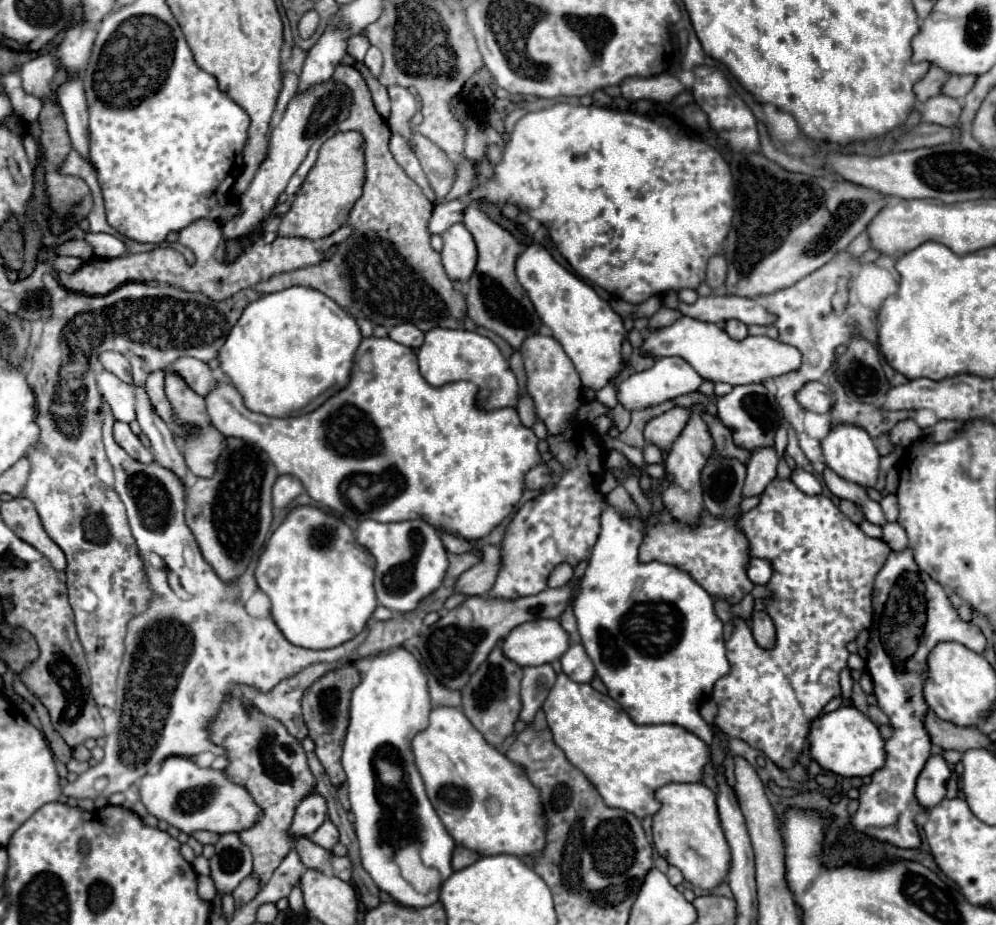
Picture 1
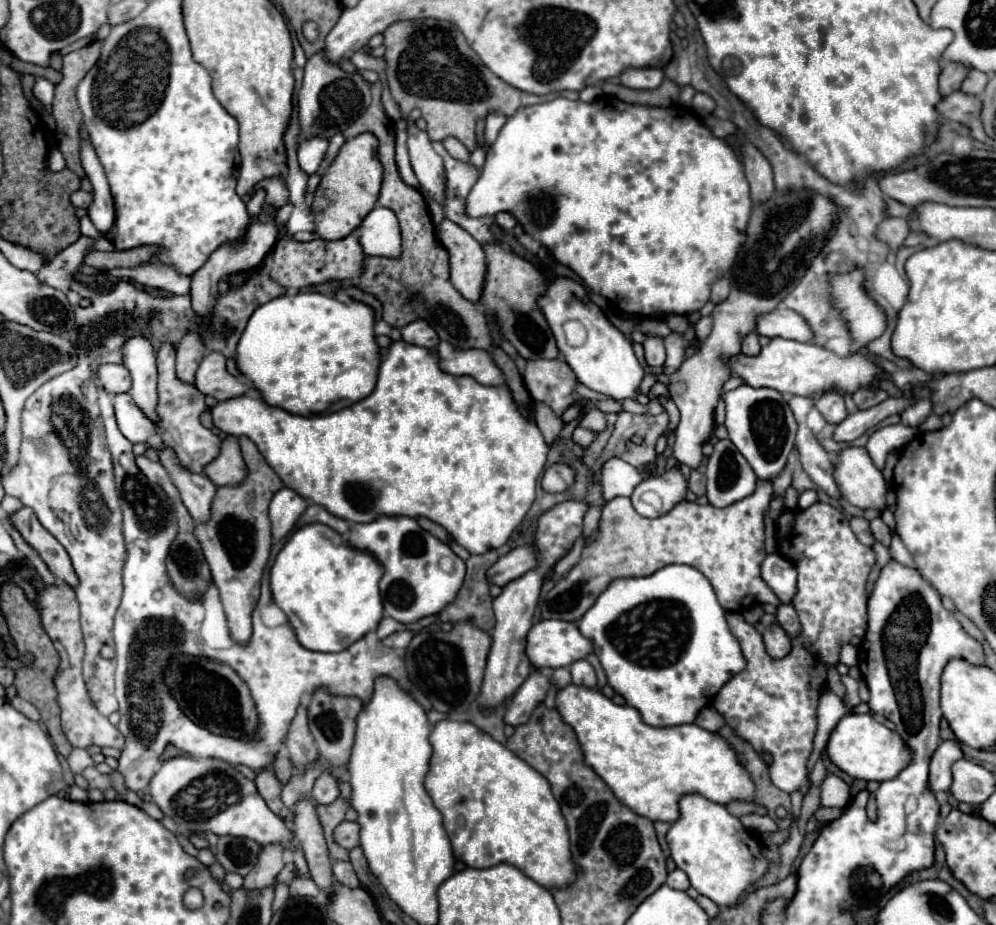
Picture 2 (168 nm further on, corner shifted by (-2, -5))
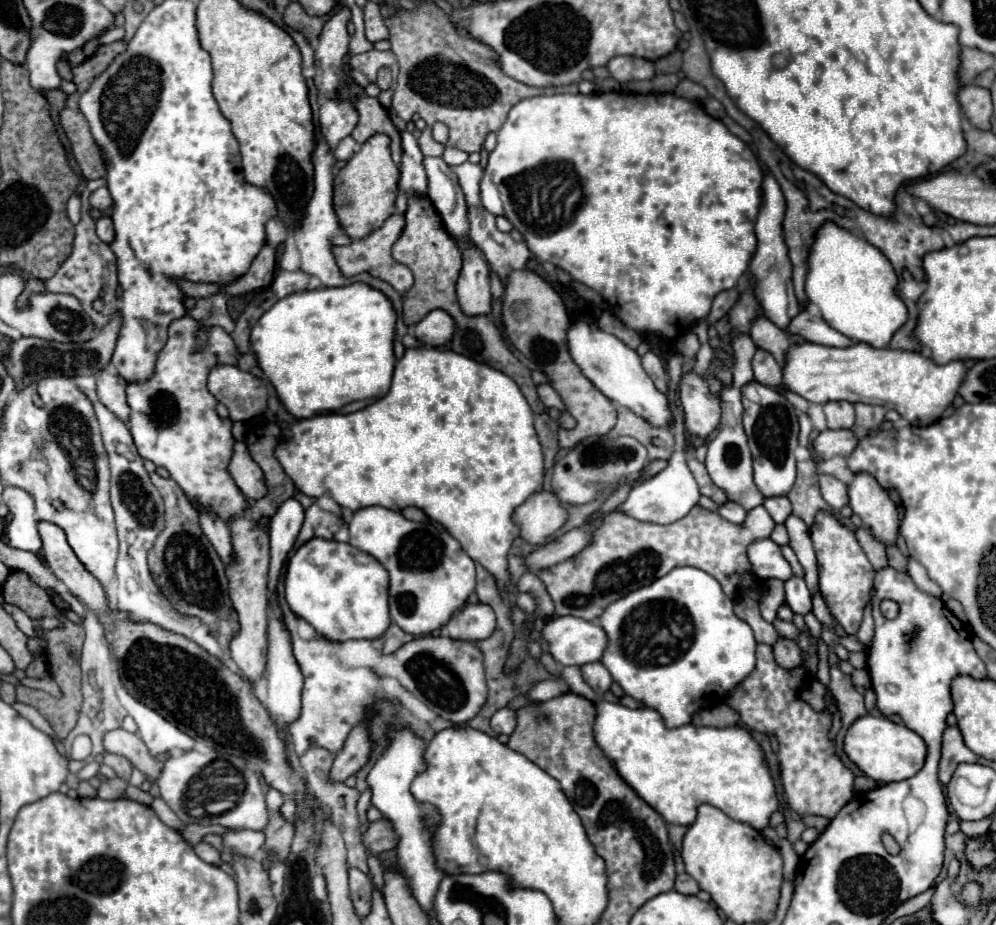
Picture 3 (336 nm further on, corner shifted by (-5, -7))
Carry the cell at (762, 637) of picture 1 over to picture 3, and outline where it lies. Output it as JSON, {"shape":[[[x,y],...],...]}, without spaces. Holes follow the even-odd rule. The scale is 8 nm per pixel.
{"shape":[[[778,638],[778,642],[772,646],[774,650],[774,658],[782,668],[796,668],[802,664],[802,652],[796,646],[794,640],[788,638]]]}

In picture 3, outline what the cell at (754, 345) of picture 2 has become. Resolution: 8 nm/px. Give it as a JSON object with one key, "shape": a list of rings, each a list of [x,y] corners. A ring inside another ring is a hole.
{"shape":[[[758,348],[752,358],[752,370],[754,370],[756,382],[768,384],[768,386],[782,386],[780,384],[780,366],[770,352]]]}

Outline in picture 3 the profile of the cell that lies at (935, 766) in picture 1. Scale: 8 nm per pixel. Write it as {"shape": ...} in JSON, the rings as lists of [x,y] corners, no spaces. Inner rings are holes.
{"shape":[[[948,726],[944,730],[944,742],[942,742],[942,758],[940,758],[940,782],[942,784],[948,784],[956,766],[962,764],[962,762],[976,762],[978,756],[966,748],[964,740],[962,740],[962,734],[956,726]]]}

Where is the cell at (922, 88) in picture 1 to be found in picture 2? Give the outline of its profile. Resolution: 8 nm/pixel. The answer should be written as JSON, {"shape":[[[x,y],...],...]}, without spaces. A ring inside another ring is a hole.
{"shape":[[[945,62],[941,76],[939,76],[939,92],[941,96],[949,96],[951,92],[961,88],[961,82],[969,74],[967,66],[961,66],[957,62]]]}

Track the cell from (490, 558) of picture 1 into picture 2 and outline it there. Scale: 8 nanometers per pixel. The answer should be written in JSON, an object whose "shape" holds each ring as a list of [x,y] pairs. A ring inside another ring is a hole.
{"shape":[[[525,544],[525,546],[517,546],[509,554],[501,556],[489,568],[487,576],[489,576],[491,584],[505,586],[511,580],[517,580],[519,576],[523,576],[525,572],[537,568],[537,564],[539,564],[539,560],[537,560],[537,548],[533,544]]]}

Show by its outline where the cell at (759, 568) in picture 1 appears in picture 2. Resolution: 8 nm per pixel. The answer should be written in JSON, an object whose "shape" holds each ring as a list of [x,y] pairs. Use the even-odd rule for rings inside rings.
{"shape":[[[769,554],[761,564],[761,576],[783,604],[791,604],[797,594],[797,568],[781,554]]]}

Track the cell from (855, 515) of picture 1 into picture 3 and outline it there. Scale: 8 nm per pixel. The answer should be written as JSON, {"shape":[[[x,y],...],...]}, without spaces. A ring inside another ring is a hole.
{"shape":[[[858,528],[856,530],[856,538],[858,538],[862,550],[866,552],[868,560],[872,562],[872,566],[876,570],[880,570],[880,568],[884,568],[888,564],[888,560],[886,560],[886,546],[880,540],[876,540],[868,530]]]}

